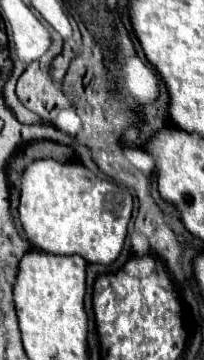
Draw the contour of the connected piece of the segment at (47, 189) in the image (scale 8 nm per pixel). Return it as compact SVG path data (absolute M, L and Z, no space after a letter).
M50 158L34 160L22 176L22 194L18 212L22 228L34 248L50 254L78 254L86 262L112 264L120 256L126 240L126 230L132 216L132 194L110 180L98 178L80 164L62 164Z

